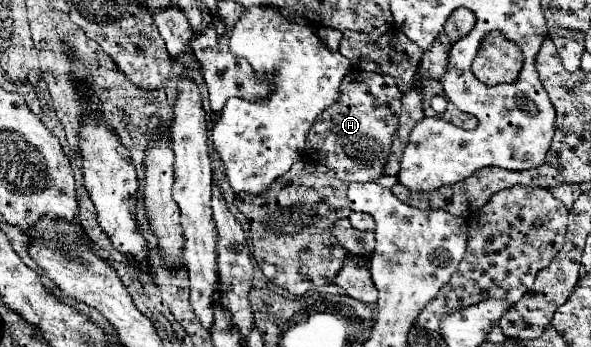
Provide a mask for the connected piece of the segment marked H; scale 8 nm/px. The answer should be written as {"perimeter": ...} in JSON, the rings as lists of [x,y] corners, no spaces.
{"perimeter":[[[350,71],[340,85],[338,101],[318,115],[312,123],[306,153],[316,153],[328,169],[336,171],[342,181],[378,181],[382,177],[382,163],[390,153],[390,139],[398,127],[400,97],[394,79],[390,75],[378,75],[372,71]]]}

